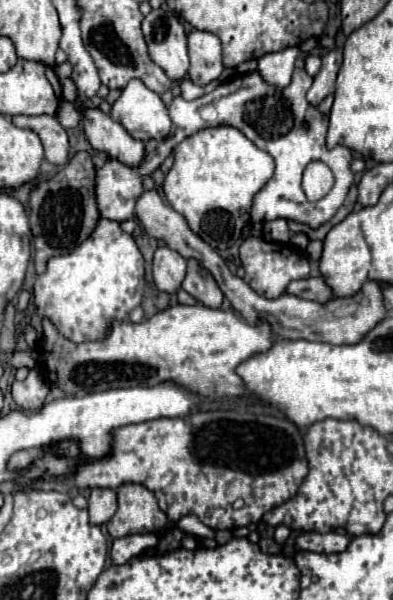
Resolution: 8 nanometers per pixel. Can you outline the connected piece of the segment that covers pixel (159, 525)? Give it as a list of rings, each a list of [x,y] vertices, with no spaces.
[[[123,484],[117,488],[119,508],[107,522],[107,530],[113,538],[129,534],[161,532],[167,524],[165,512],[157,506],[157,498],[141,484]]]

